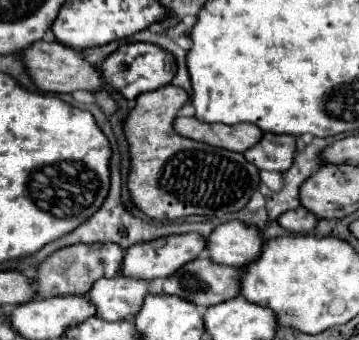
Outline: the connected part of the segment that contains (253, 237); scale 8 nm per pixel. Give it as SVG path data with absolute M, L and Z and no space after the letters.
M232 220L208 236L208 256L226 266L246 266L262 252L264 238L258 226Z

